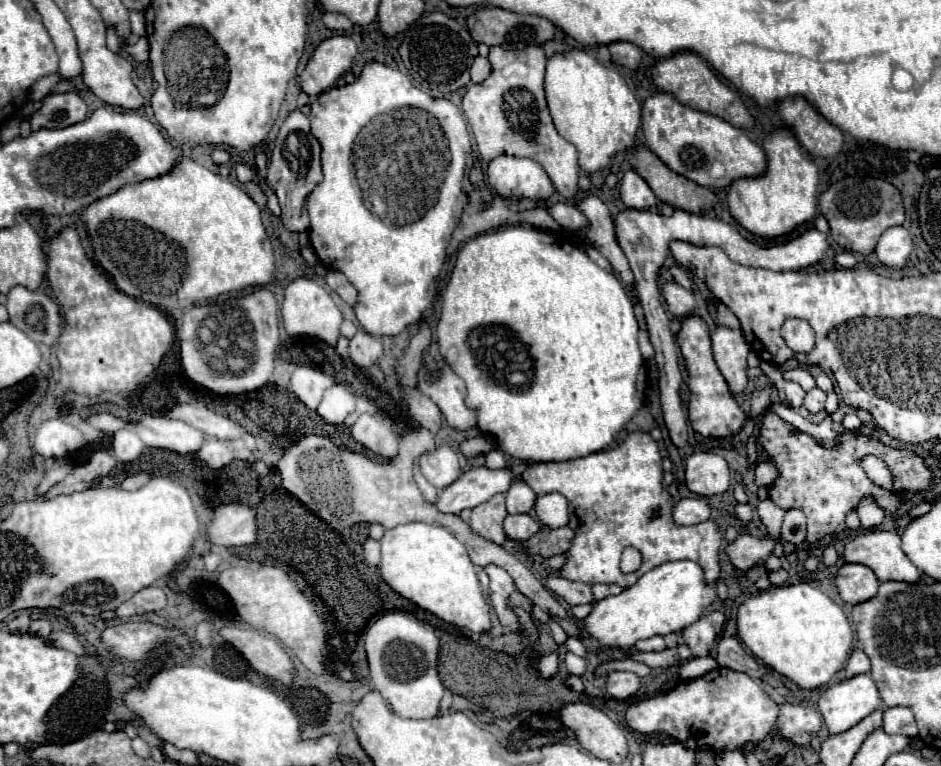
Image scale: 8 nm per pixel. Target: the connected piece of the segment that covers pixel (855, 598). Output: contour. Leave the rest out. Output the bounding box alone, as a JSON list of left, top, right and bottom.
[836,563,880,605]

